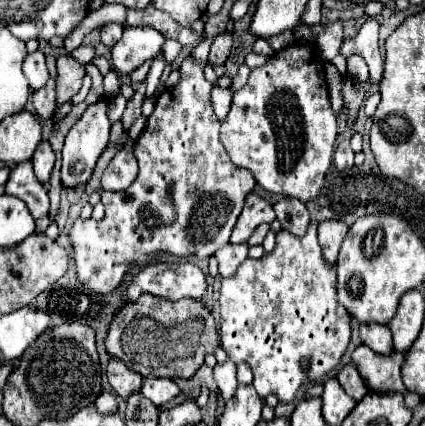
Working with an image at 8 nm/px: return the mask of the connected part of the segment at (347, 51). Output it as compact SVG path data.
M367 20L361 30L357 32L355 38L345 40L341 44L339 54L347 60L351 54L359 54L365 58L369 66L369 84L379 84L383 76L383 58L379 54L377 46L377 34L379 34L379 22L377 20Z

